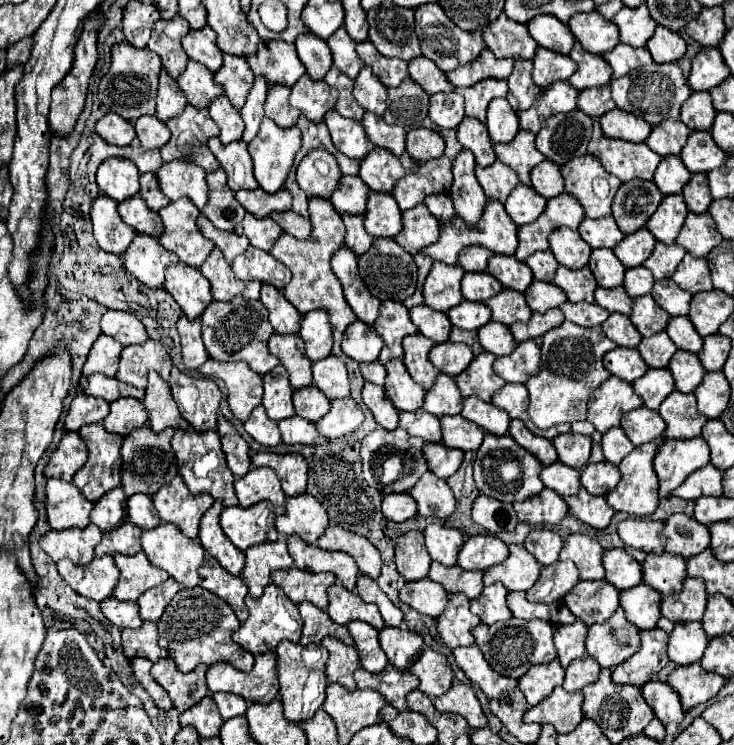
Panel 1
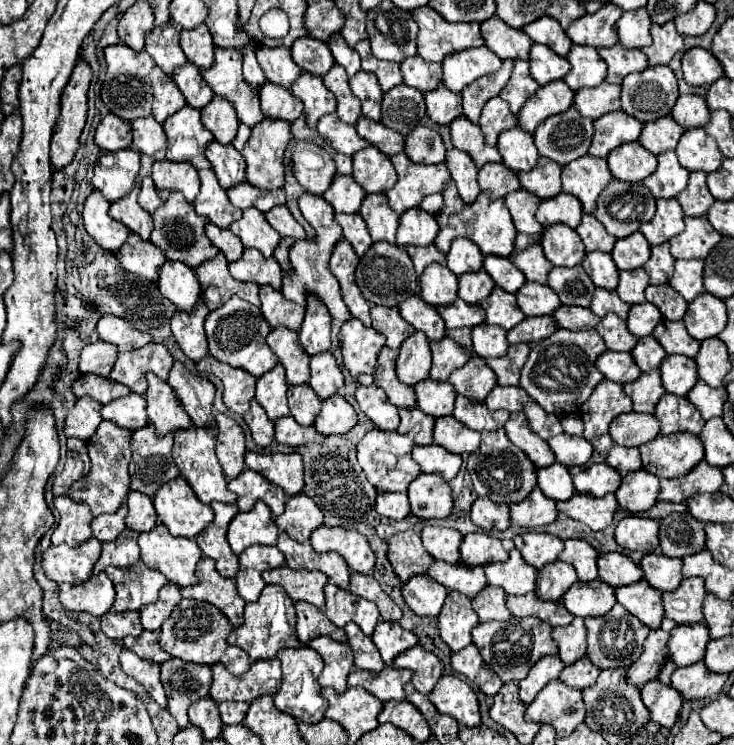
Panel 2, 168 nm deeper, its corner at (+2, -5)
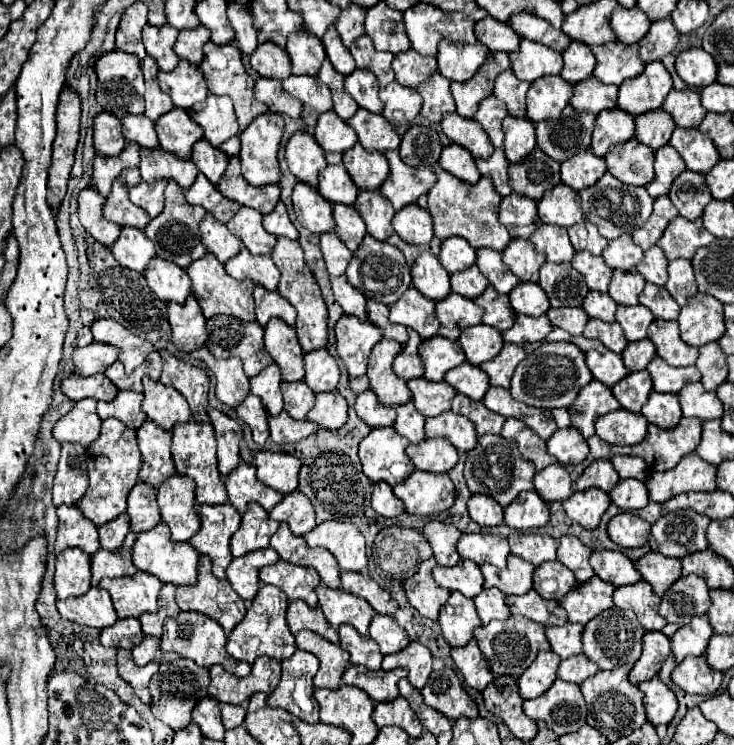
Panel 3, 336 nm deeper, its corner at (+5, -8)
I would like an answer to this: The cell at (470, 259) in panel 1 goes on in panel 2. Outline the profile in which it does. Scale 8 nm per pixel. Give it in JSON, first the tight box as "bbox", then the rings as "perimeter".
{"bbox":[447,237,483,277],"perimeter":[[[459,237],[451,243],[451,249],[447,253],[447,267],[459,277],[463,273],[479,271],[483,265],[483,253],[471,239]]]}

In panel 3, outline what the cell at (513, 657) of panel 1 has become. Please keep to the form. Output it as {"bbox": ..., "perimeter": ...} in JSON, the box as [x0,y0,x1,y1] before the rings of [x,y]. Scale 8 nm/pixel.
{"bbox":[474,616,550,678],"perimeter":[[[510,616],[504,622],[490,622],[486,626],[478,626],[474,630],[474,638],[482,650],[482,654],[486,656],[490,670],[496,676],[516,676],[520,678],[524,674],[524,670],[534,662],[536,654],[544,648],[550,650],[550,644],[544,636],[544,626],[538,622],[532,622],[524,616]]]}

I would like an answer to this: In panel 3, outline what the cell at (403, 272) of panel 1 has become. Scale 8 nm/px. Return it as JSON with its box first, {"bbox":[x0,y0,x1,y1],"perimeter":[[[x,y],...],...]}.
{"bbox":[346,236,412,304],"perimeter":[[[366,236],[360,248],[354,252],[354,258],[350,260],[350,266],[346,270],[348,282],[358,288],[366,298],[374,298],[380,304],[394,304],[410,286],[412,286],[412,276],[410,276],[410,266],[404,260],[404,254],[390,246],[388,242],[378,242],[372,240],[372,236]]]}

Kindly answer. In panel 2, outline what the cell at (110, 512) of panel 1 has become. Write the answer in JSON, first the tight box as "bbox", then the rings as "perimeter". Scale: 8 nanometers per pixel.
{"bbox":[93,505,127,543],"perimeter":[[[123,505],[117,513],[113,515],[99,515],[93,519],[93,537],[101,543],[107,541],[115,541],[119,537],[119,533],[125,529],[125,517],[127,517],[127,507]]]}

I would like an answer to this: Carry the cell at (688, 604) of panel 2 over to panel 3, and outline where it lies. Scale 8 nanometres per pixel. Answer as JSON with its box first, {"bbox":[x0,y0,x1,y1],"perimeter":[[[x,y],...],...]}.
{"bbox":[660,576,710,626],"perimeter":[[[686,576],[674,582],[662,596],[660,614],[678,626],[690,624],[694,616],[704,616],[710,608],[708,586],[700,576]]]}

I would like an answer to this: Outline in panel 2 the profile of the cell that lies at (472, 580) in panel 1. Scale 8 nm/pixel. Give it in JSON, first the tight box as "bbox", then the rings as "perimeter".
{"bbox":[429,561,485,597],"perimeter":[[[435,561],[429,571],[429,577],[433,577],[435,581],[439,581],[443,587],[447,587],[449,591],[459,591],[467,597],[475,597],[485,585],[485,571],[483,567],[467,567],[461,563],[443,563],[443,561]]]}

